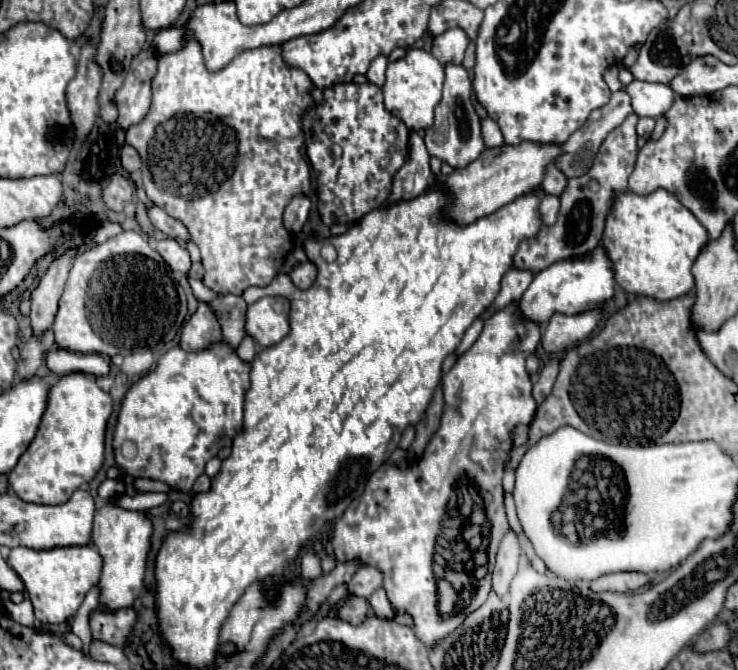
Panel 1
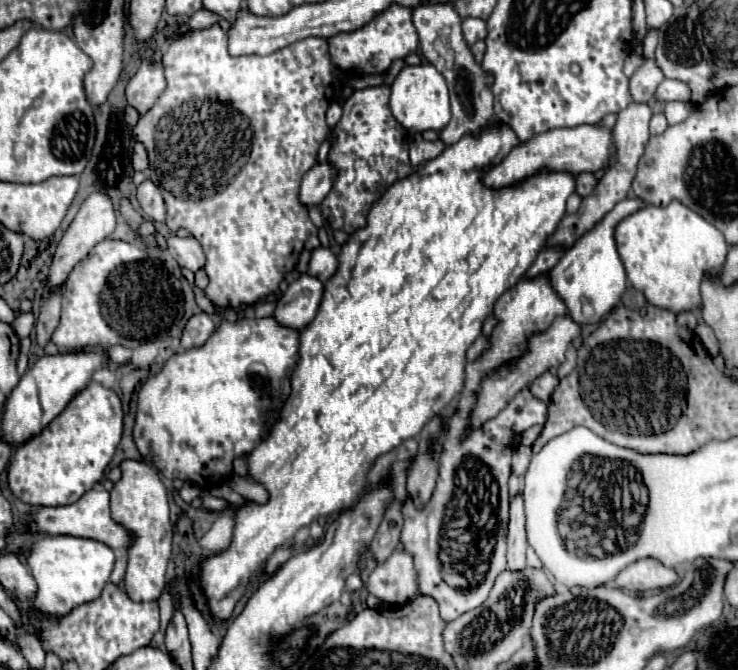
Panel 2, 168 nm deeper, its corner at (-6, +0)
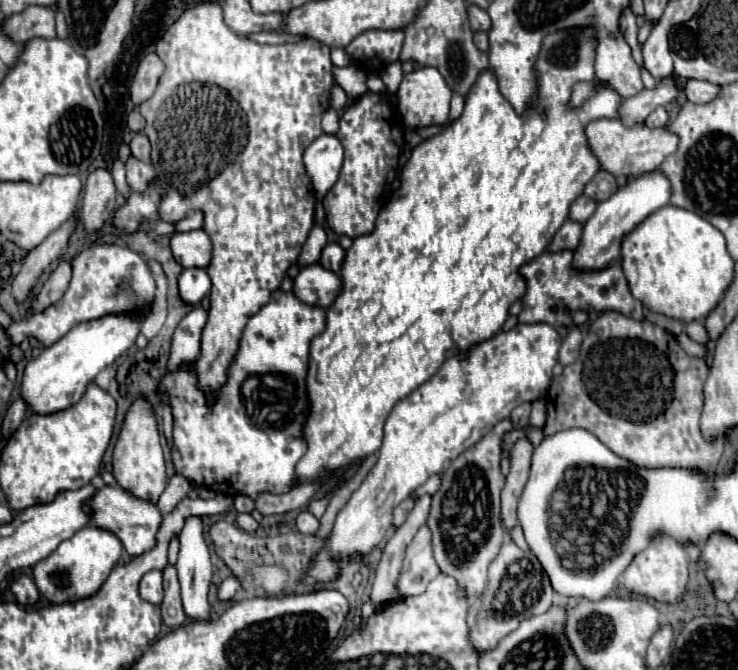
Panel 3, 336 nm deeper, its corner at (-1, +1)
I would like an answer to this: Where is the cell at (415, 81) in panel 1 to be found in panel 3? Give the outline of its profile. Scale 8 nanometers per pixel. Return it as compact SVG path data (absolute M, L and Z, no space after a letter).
M419 67L407 73L399 85L399 113L409 127L431 127L431 125L445 125L449 117L449 101L451 89L447 87L445 77L435 67Z

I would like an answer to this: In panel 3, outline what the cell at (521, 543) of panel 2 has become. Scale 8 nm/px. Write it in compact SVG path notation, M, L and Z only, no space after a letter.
M527 437L519 439L511 449L511 471L507 475L507 483L501 493L501 517L505 531L517 525L517 503L525 487L525 481L529 477L531 455L533 455L533 445Z

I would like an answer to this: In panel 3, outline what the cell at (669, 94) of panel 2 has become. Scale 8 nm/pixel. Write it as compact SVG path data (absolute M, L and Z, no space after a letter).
M689 79L685 83L685 95L693 103L709 103L719 95L719 91L721 91L721 85L713 85L709 81Z

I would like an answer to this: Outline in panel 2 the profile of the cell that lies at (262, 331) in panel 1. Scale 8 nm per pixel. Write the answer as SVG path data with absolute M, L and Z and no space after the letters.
M302 274L300 280L294 280L288 290L278 298L272 318L286 328L302 330L318 310L322 300L324 284L308 274Z

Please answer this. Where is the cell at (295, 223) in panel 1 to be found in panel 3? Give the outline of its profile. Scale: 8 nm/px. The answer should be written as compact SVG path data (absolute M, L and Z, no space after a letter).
M319 135L303 155L307 175L313 181L317 197L323 199L325 193L335 185L341 165L343 165L343 145L337 135Z

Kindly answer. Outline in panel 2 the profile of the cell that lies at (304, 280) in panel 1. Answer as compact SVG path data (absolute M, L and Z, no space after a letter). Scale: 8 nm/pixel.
M316 248L308 264L308 274L326 282L334 272L334 252L330 248Z

